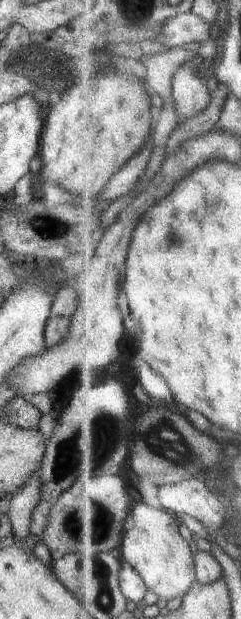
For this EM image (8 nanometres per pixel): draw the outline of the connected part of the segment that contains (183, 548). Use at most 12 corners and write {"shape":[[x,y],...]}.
{"shape":[[133,500],[119,552],[161,603],[198,580],[181,520]]}

